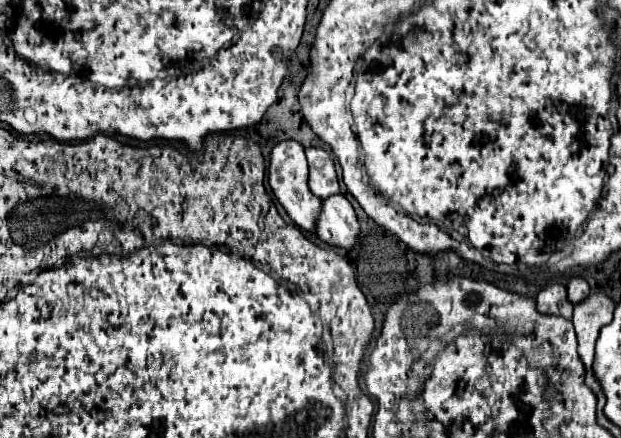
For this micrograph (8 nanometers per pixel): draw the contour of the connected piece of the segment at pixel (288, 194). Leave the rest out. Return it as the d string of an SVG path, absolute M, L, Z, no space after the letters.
M282 141L278 143L270 153L270 167L268 167L270 187L280 201L280 205L286 209L290 219L296 223L296 227L316 233L316 219L322 209L322 199L316 199L312 191L308 191L308 163L304 155L304 147L298 141Z

